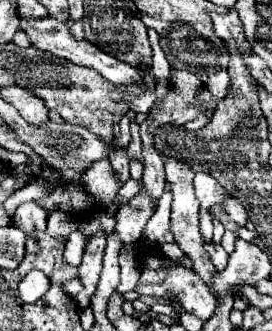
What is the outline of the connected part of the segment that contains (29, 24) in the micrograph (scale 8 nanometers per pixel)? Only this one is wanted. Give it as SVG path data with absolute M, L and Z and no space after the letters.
M44 17L44 19L20 19L20 29L28 35L28 41L32 47L40 49L40 51L46 51L46 53L52 53L56 57L64 57L76 65L88 65L90 69L96 69L100 75L108 77L108 81L112 81L114 85L128 85L132 81L140 81L142 73L140 69L124 63L124 61L118 61L116 57L100 51L96 45L88 43L88 41L76 41L68 29L68 25L60 25L60 21L52 21L52 17Z

